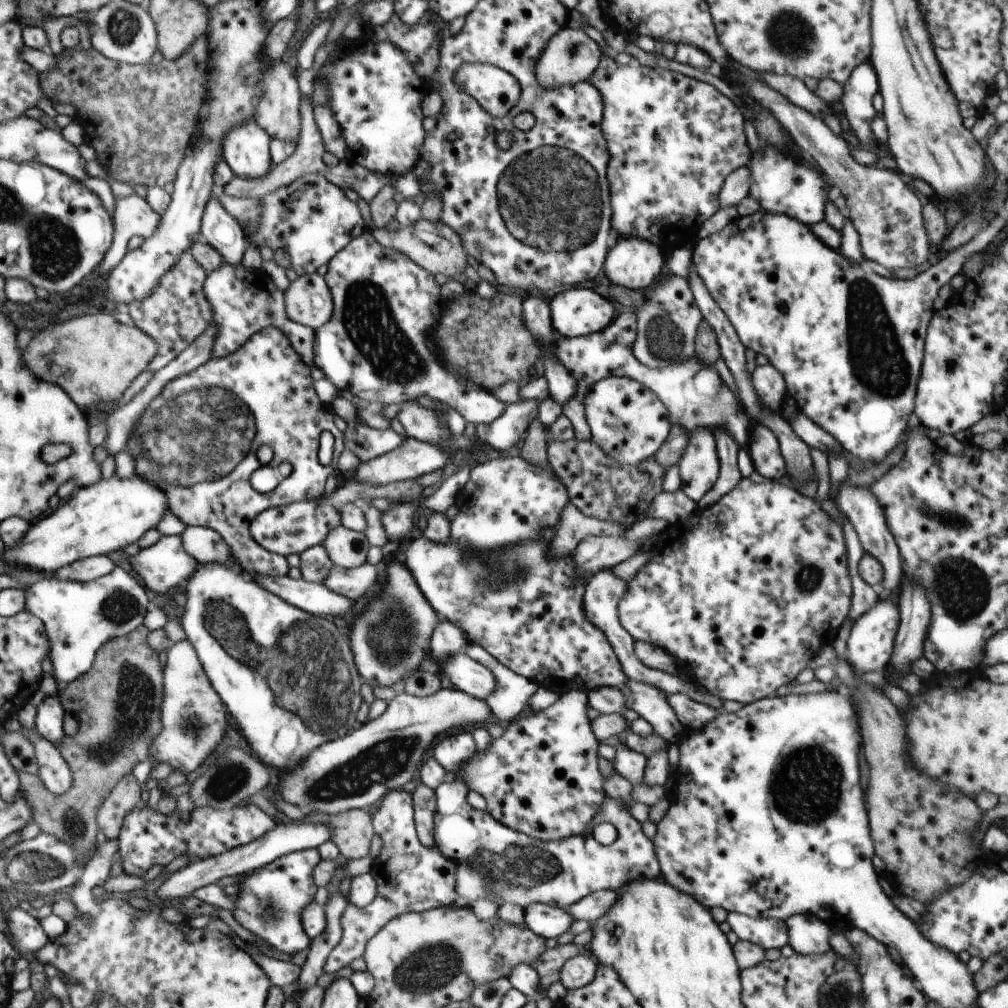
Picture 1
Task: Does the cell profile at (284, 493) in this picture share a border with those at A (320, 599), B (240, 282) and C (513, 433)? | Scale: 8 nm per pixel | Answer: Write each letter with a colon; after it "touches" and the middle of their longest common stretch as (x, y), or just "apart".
A: touches (268, 575)
B: touches (281, 333)
C: apart

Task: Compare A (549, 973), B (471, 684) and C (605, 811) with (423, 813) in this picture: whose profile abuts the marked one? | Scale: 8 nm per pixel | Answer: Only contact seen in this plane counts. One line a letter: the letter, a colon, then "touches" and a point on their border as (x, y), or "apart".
A: apart
B: apart
C: touches (434, 817)

